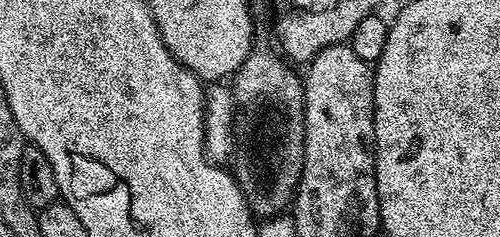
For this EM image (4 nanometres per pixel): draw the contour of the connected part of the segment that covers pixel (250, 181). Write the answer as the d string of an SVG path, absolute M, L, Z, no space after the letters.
M253 48L230 81L232 96L238 106L238 129L240 125L244 132L244 142L236 153L234 176L252 216L257 219L283 214L291 206L304 166L304 83L301 74L296 74L292 70L295 68L275 48L272 49Z

